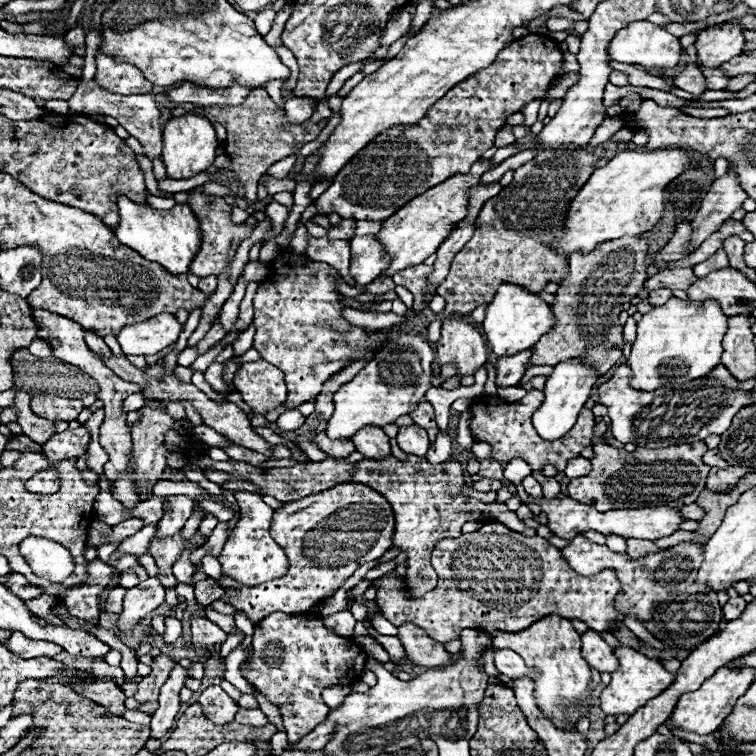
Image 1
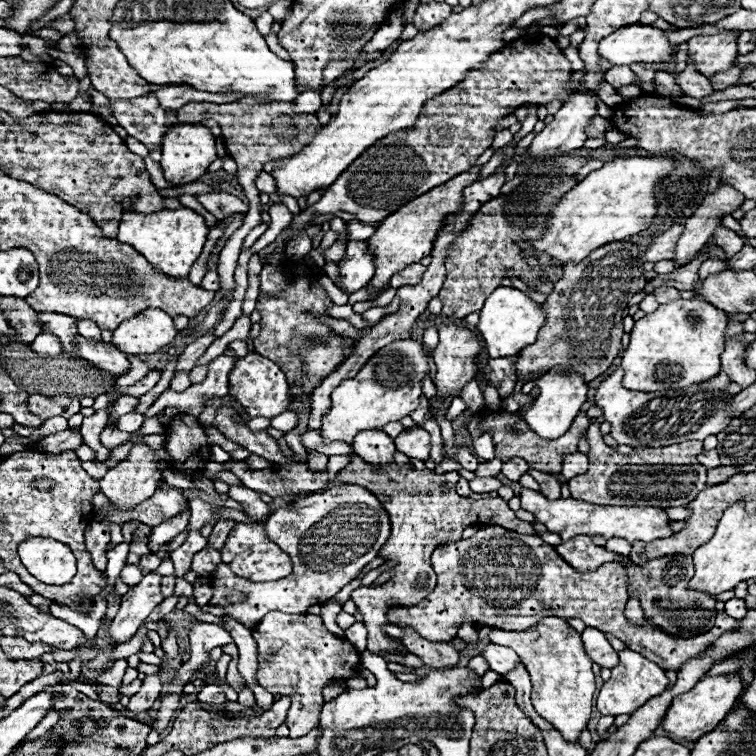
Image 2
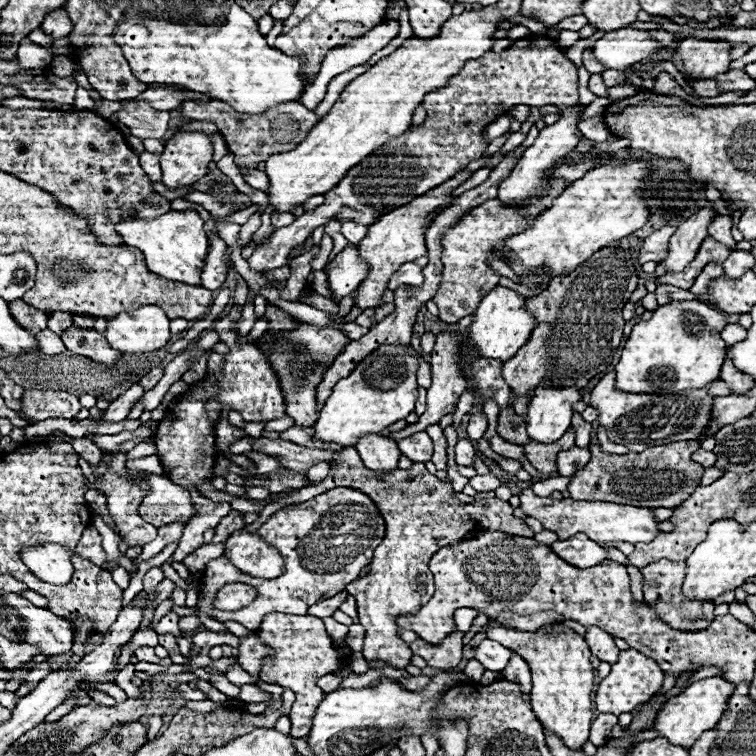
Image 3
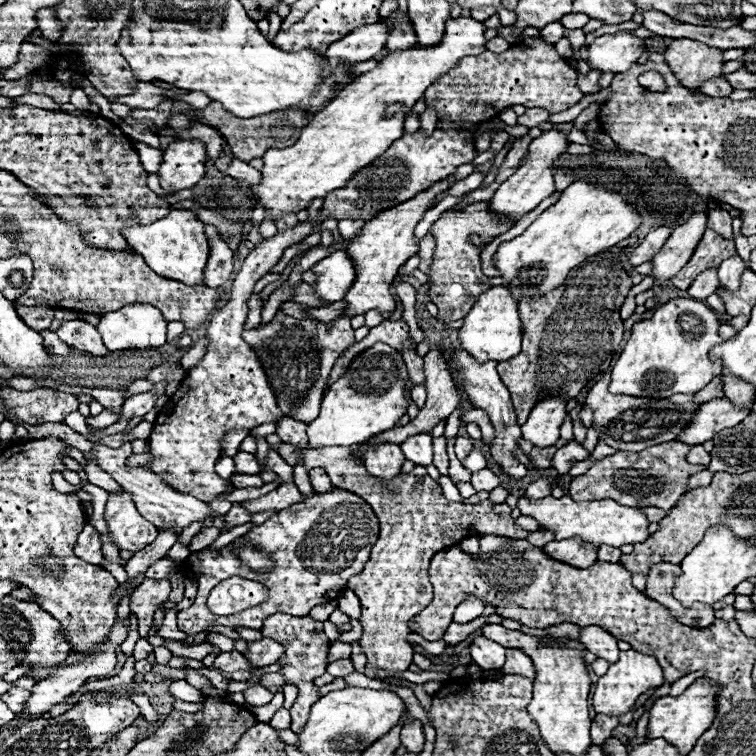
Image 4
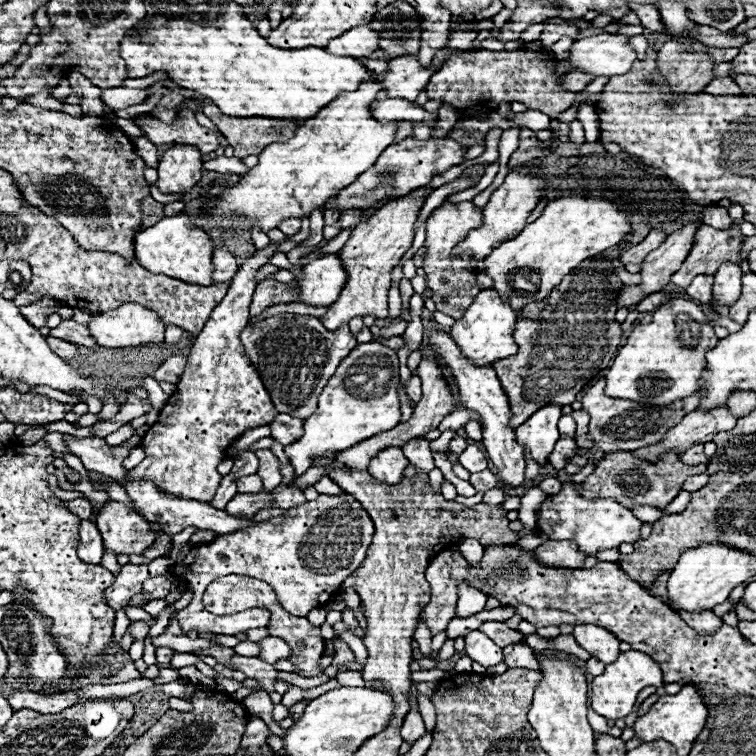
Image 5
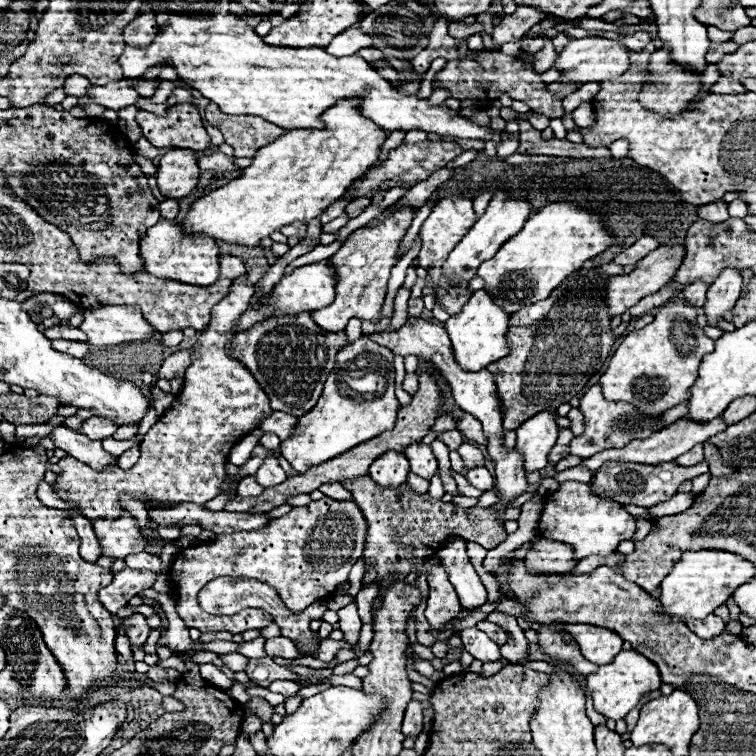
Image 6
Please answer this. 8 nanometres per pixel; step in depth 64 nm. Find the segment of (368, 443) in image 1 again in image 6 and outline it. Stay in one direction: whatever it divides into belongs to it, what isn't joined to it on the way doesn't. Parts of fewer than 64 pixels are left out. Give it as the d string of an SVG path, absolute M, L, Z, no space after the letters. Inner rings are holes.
M386 452L384 456L376 458L370 466L370 478L382 488L398 488L406 482L410 472L410 464L404 454L400 452Z

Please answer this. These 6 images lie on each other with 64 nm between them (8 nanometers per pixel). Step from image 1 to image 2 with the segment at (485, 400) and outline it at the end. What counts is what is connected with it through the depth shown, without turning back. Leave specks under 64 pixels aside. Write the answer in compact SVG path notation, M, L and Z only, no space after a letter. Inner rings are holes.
M522 406L516 414L508 414L508 412L502 412L502 410L498 410L498 412L486 412L486 408L480 410L482 416L484 416L482 430L484 432L492 430L492 440L494 440L494 446L496 446L496 458L500 458L502 462L506 462L506 460L518 456L518 458L524 458L532 468L536 468L540 472L548 472L548 474L560 472L562 470L562 456L564 454L572 454L572 452L578 450L578 440L580 440L582 434L586 434L586 430L590 426L590 418L584 412L580 412L580 416L574 420L574 426L564 436L560 436L558 440L540 440L528 428L528 424L524 422L524 418L520 414L524 408L526 406Z

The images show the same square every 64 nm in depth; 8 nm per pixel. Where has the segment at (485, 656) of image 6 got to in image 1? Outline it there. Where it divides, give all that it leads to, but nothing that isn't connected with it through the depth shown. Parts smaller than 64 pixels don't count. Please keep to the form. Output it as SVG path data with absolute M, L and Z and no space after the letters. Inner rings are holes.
M494 648L494 666L500 674L504 676L510 676L510 678L520 678L520 676L528 676L532 678L532 670L526 668L524 660L512 652L512 650L498 650Z

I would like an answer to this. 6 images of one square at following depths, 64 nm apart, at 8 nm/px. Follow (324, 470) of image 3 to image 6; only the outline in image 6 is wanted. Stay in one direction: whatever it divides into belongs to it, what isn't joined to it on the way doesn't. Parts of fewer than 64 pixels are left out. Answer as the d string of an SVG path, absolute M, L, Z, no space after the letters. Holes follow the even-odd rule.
M322 484L320 492L324 492L326 496L332 496L332 500L352 500L352 494L342 486L342 484Z

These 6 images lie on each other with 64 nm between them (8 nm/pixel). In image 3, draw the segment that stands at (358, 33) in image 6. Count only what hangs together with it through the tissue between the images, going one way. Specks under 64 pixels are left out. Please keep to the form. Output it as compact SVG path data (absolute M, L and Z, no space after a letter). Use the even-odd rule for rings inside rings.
M386 20L386 22L378 24L376 28L370 28L364 36L352 38L350 44L332 48L324 56L324 62L322 62L320 72L316 74L314 82L304 90L304 96L300 98L300 102L308 110L314 110L322 102L324 92L328 88L328 82L334 76L338 76L340 72L350 70L352 66L358 66L358 64L368 62L372 54L376 54L380 48L388 46L390 40L398 36L398 30L400 30L398 20Z

